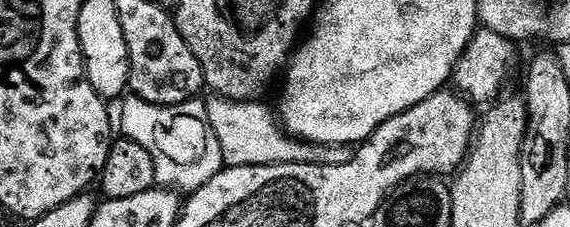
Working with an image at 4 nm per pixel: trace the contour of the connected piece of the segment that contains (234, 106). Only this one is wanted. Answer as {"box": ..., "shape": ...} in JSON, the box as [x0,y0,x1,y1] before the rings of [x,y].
{"box":[206,95,323,167],"shape":[[[219,95],[206,99],[206,110],[211,128],[219,139],[226,167],[247,165],[301,164],[319,165],[323,162],[322,145],[309,144],[289,136],[277,121],[272,110],[262,101],[229,100]]]}

